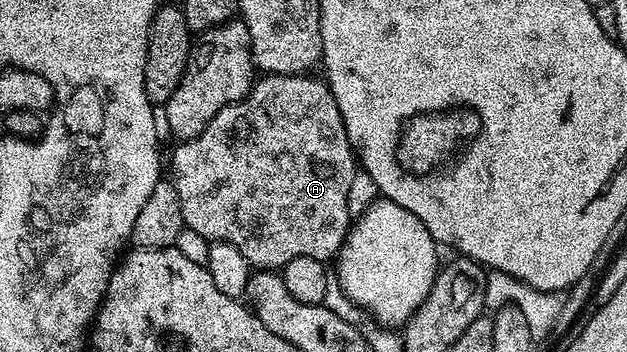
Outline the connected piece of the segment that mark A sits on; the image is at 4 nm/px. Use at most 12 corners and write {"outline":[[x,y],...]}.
{"outline":[[263,74],[178,143],[186,229],[334,259],[355,151],[330,86]]}

